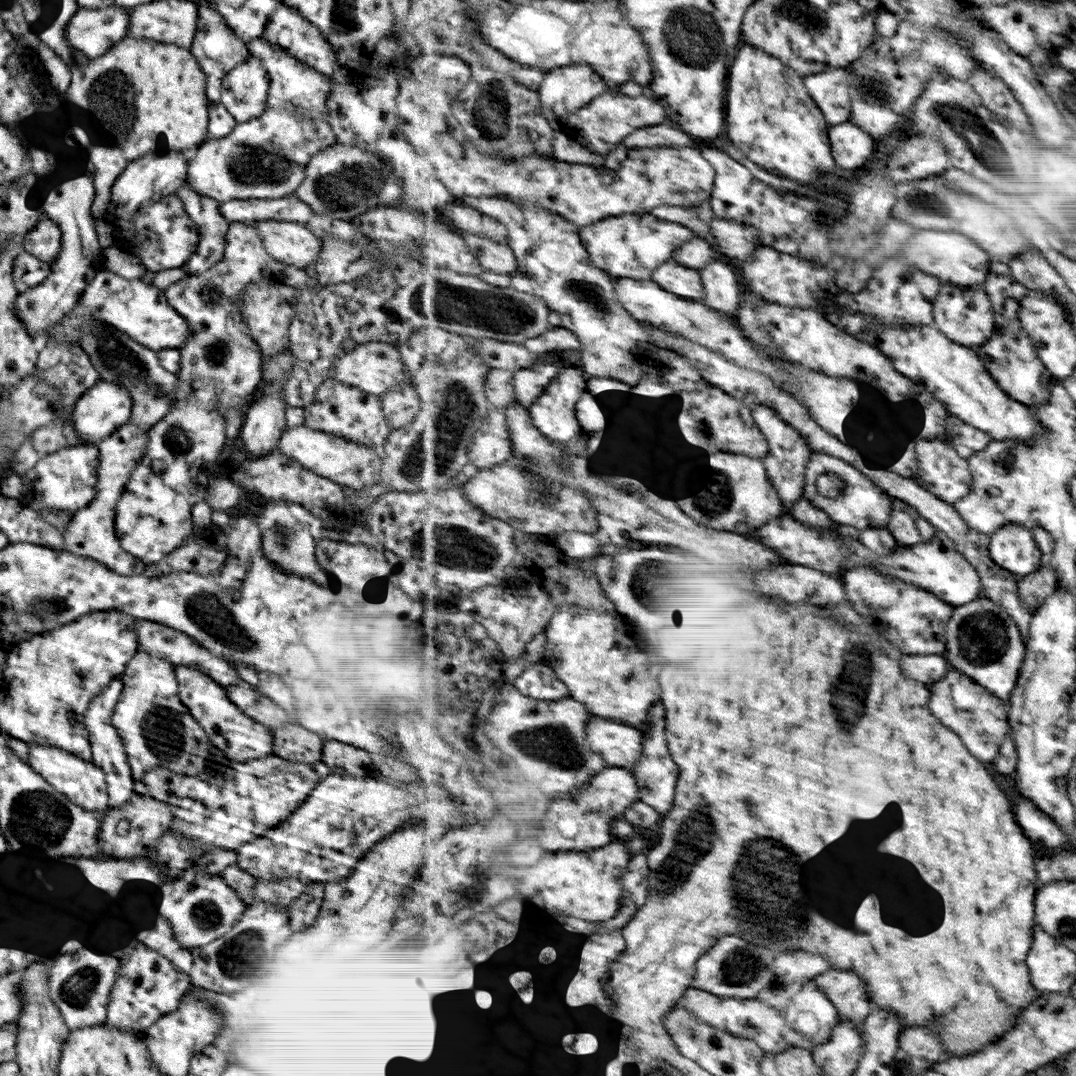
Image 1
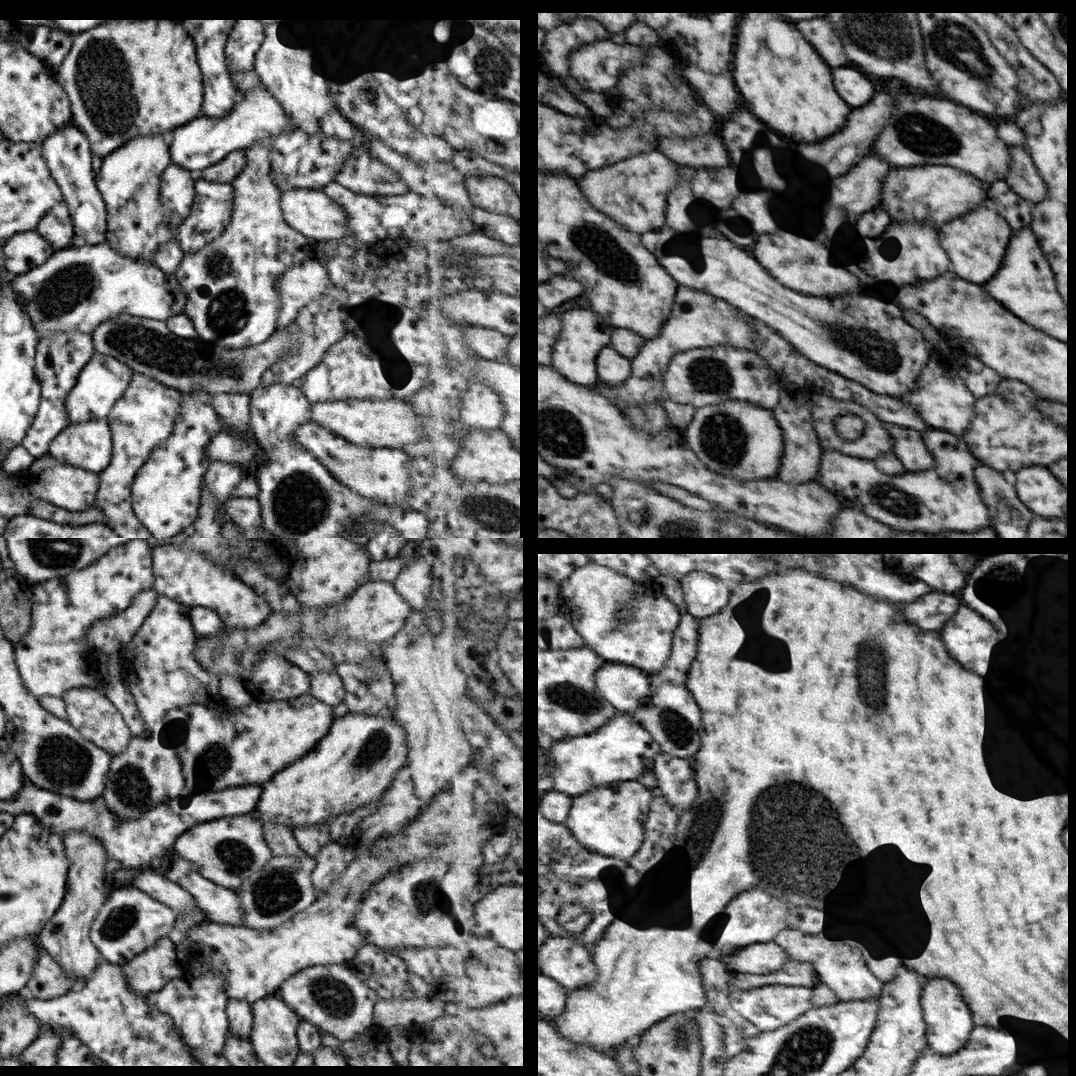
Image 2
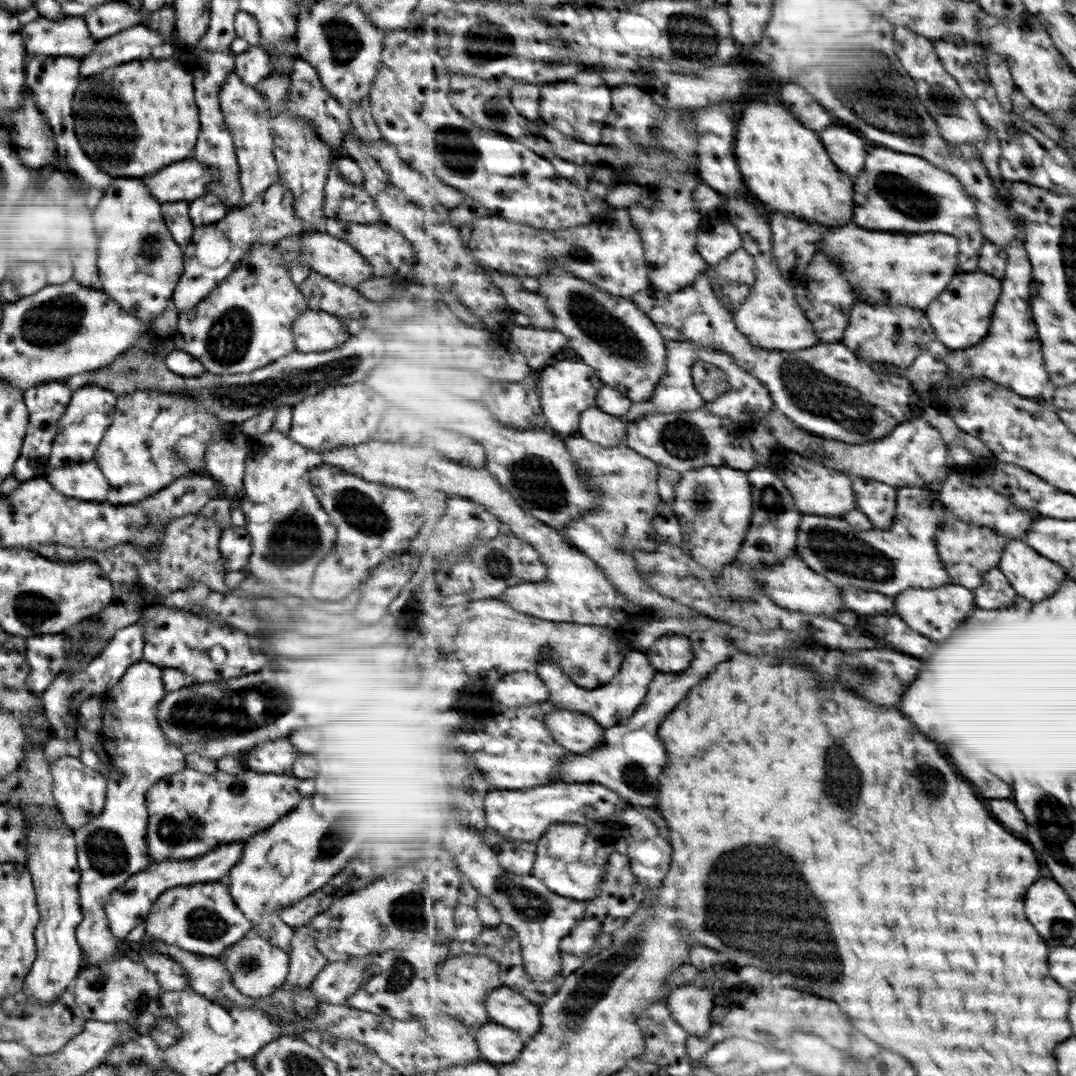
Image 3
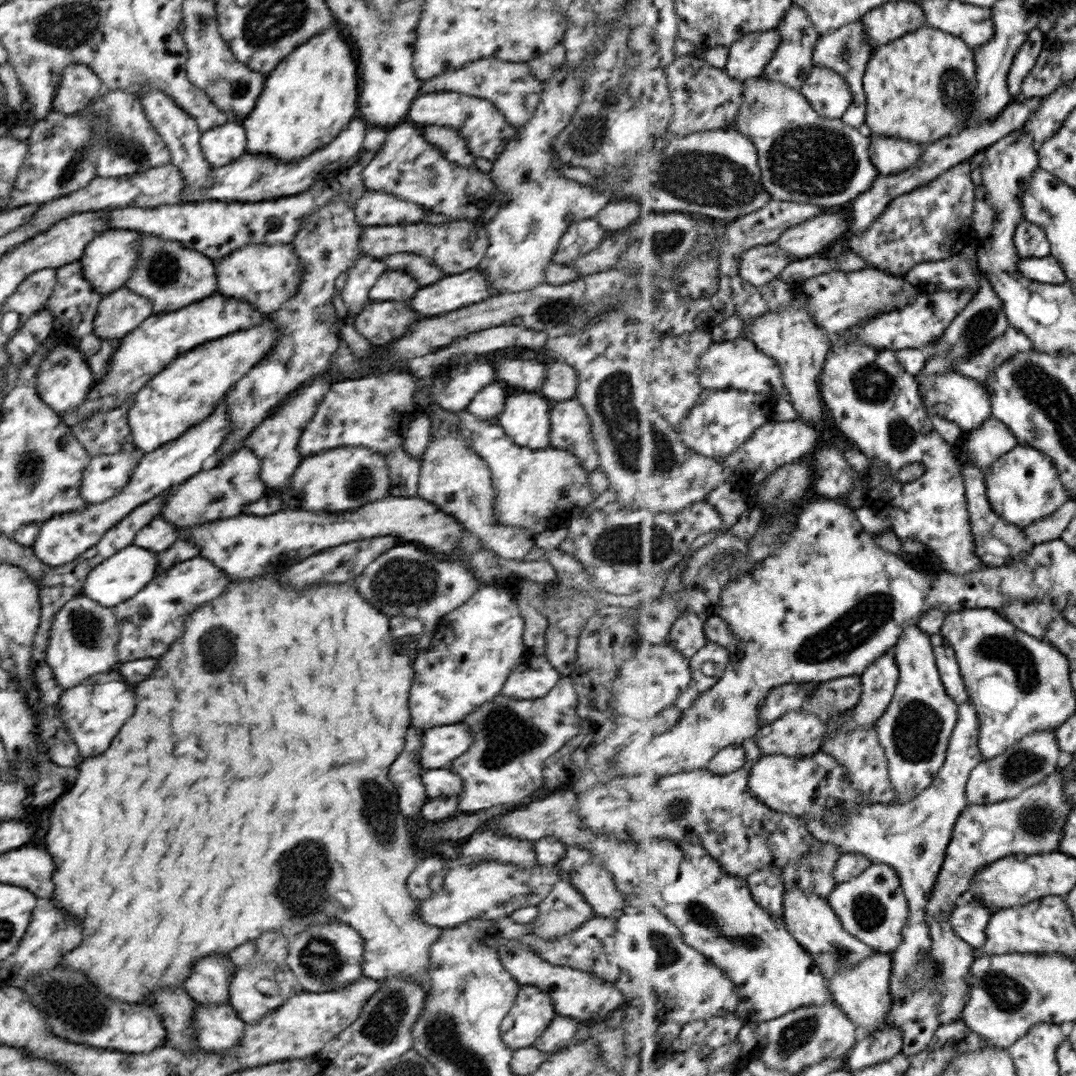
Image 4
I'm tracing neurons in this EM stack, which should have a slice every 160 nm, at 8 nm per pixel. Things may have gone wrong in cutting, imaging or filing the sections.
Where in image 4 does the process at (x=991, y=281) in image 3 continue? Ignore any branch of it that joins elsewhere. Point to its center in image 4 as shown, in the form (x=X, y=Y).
(x=117, y=313)

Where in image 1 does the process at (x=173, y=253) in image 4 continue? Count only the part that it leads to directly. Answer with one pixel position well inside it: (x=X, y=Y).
(x=900, y=294)

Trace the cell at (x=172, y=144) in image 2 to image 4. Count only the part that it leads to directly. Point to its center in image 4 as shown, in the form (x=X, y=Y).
(x=809, y=159)

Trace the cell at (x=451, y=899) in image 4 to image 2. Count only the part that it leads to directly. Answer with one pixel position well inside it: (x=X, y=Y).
(x=610, y=821)

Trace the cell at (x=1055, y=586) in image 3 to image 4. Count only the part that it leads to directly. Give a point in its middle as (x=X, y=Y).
(x=59, y=540)

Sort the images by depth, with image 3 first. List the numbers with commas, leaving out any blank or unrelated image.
3, 2, 1, 4

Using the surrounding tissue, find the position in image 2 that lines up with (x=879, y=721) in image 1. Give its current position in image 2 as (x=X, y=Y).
(x=907, y=660)

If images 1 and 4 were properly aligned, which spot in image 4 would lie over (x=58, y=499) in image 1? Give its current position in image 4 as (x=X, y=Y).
(x=1017, y=499)

